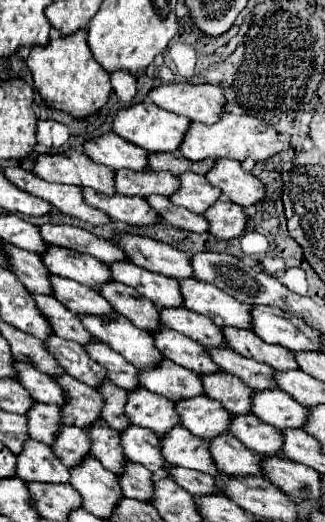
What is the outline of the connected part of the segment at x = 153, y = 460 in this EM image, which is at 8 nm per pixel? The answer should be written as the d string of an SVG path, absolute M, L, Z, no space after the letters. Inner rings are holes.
M130 426L128 430L120 432L120 440L124 454L126 458L130 458L130 462L138 462L146 466L154 476L166 478L168 462L164 462L158 450L158 446L162 446L162 438L158 434L140 426Z

